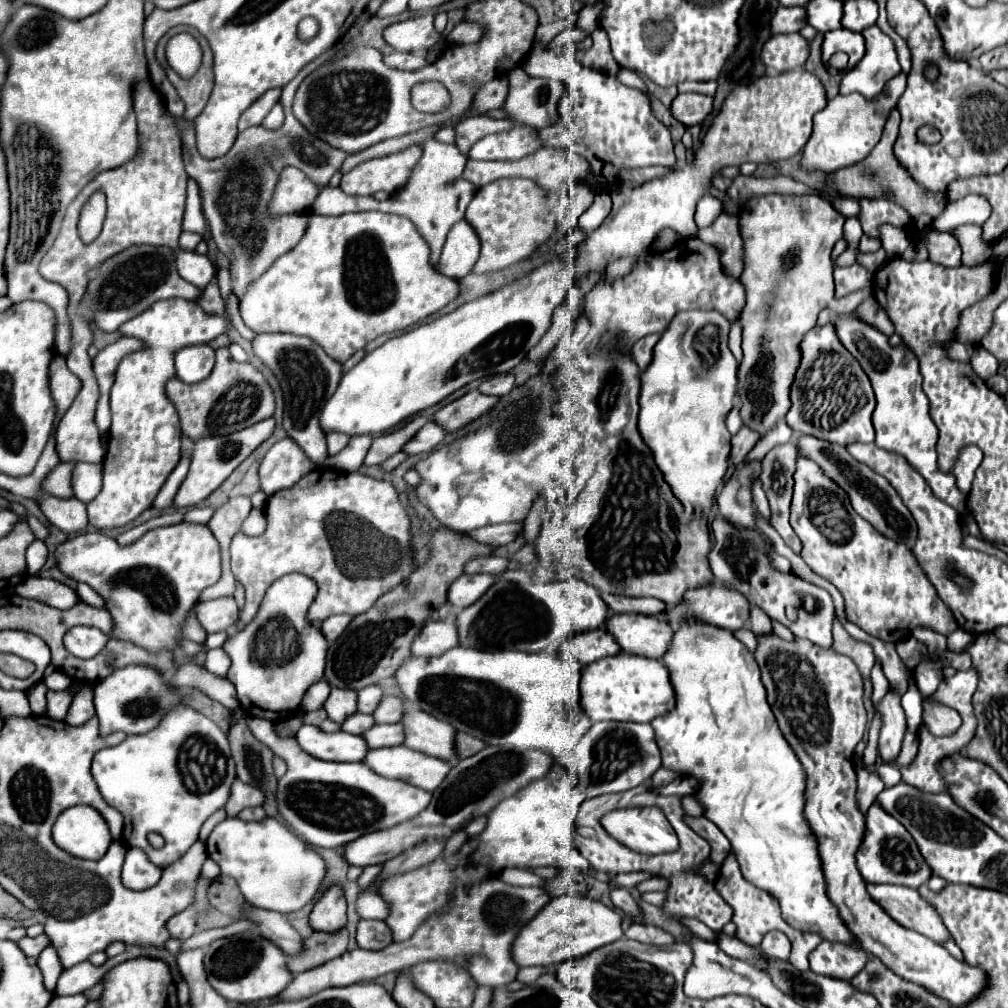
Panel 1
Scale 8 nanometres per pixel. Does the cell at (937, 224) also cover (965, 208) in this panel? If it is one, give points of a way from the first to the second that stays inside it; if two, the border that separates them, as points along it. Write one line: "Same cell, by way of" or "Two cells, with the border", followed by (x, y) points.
Same cell, by way of (951, 217)

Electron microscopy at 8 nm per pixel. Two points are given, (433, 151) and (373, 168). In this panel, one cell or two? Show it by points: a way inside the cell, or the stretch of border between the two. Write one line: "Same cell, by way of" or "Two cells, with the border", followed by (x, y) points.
Two cells, with the border (389, 194), (397, 192), (397, 190), (401, 189), (401, 186), (405, 185), (405, 182), (408, 182), (414, 165), (422, 156), (423, 149), (421, 144)

